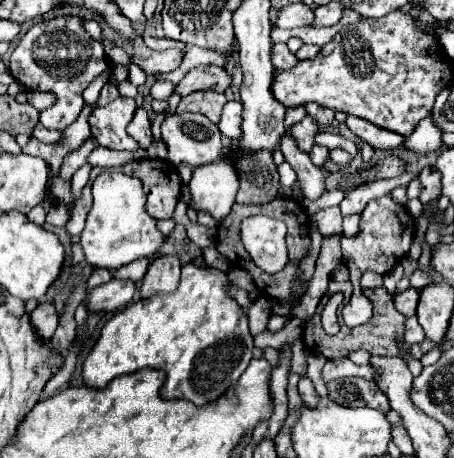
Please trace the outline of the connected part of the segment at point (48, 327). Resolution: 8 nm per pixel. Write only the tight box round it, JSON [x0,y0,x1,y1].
[30,302,58,338]

